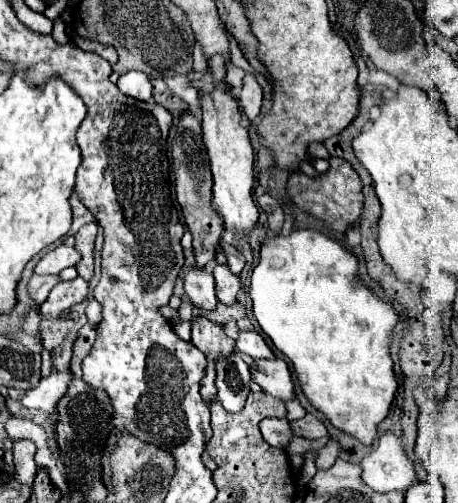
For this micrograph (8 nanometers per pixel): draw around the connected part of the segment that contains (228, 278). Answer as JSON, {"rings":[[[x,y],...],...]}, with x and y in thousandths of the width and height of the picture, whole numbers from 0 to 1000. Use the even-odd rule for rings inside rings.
{"rings":[[[472,527],[463,543],[472,555],[472,583],[476,583],[480,602],[511,606],[520,598],[520,579],[528,575],[524,555],[502,543],[498,527]]]}

